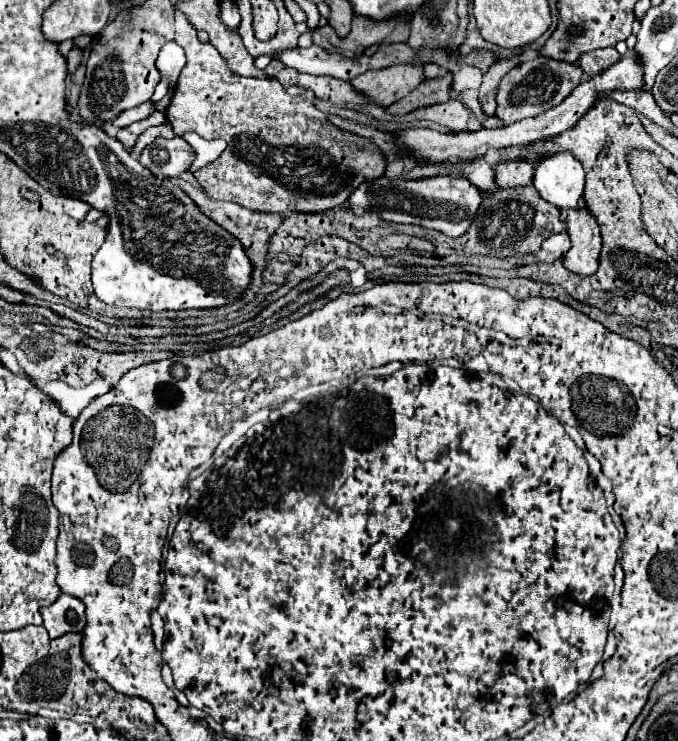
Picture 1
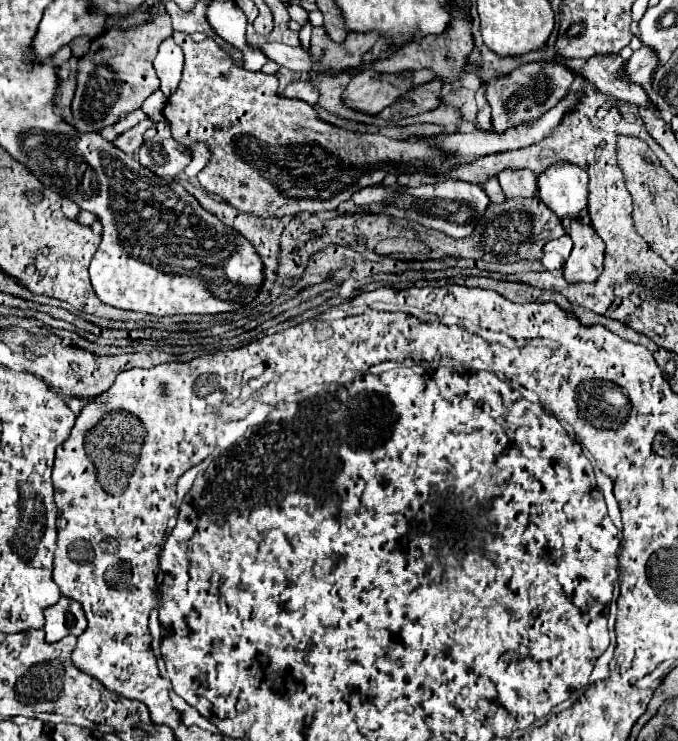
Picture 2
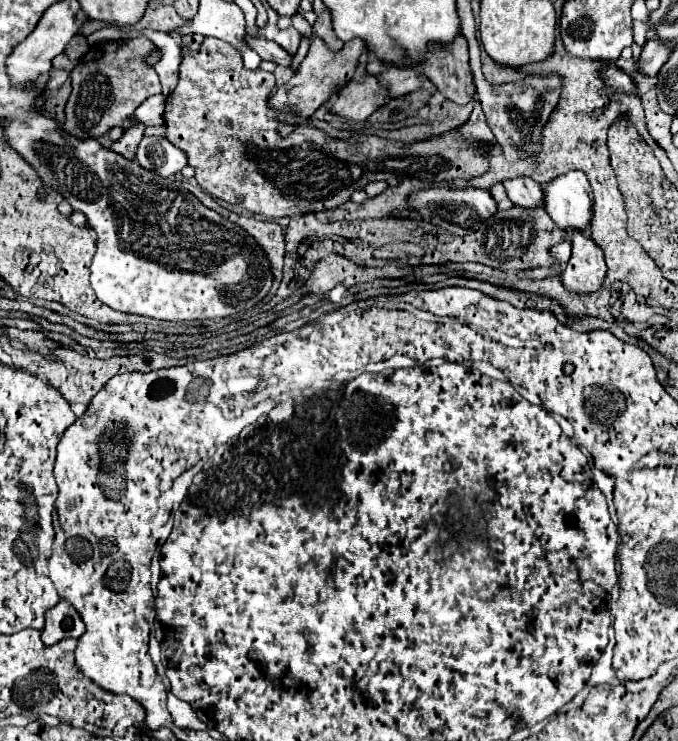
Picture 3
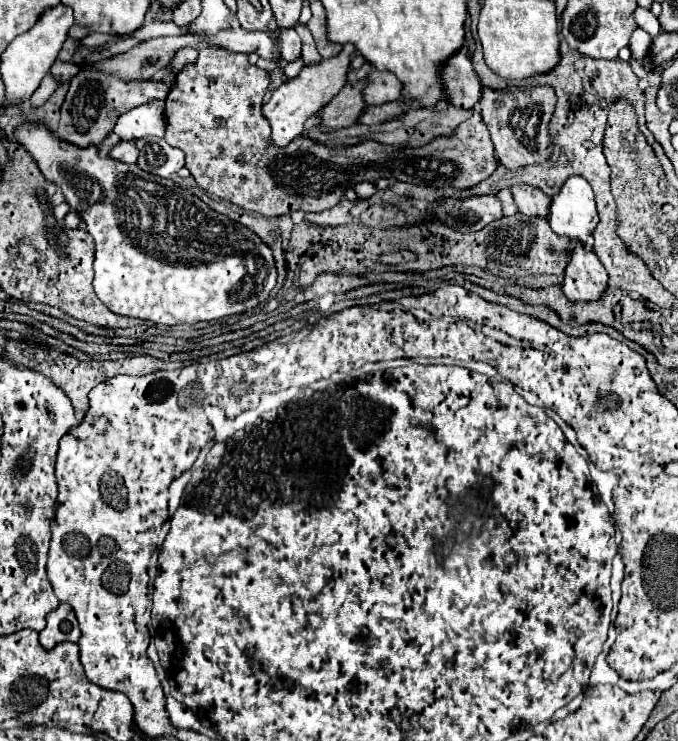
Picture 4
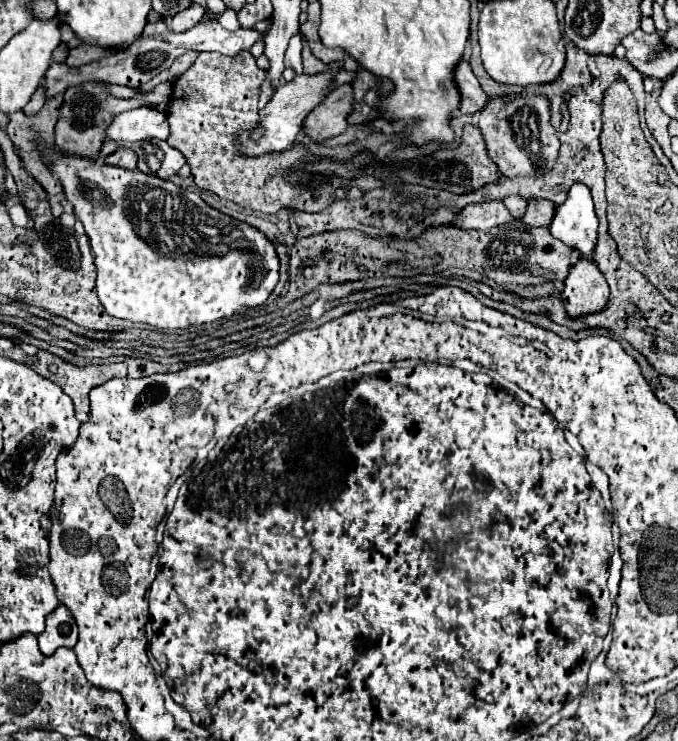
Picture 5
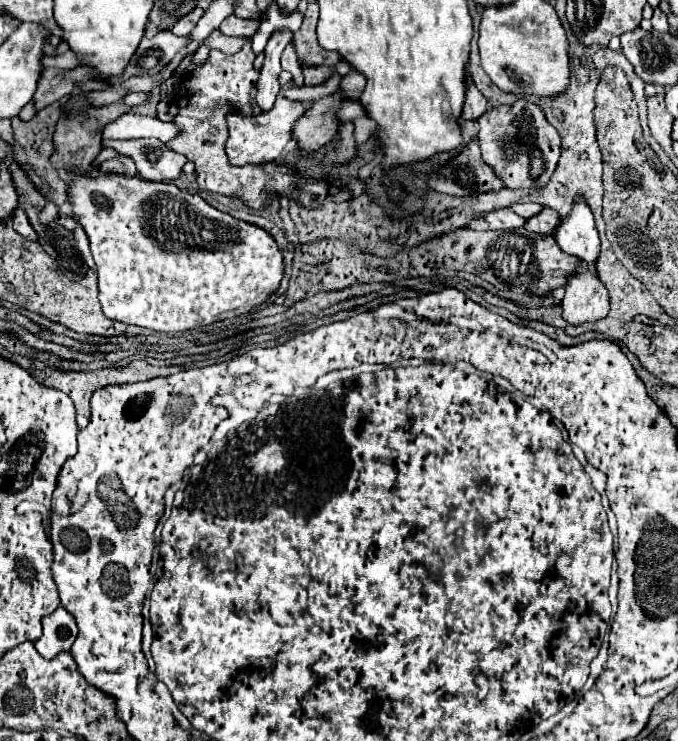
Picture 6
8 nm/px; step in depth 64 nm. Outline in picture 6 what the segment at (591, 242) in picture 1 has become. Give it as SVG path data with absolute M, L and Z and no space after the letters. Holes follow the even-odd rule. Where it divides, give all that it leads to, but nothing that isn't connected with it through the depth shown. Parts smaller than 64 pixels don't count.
M590 272L574 274L566 284L566 296L562 300L562 318L572 324L596 322L606 318L610 310L608 290Z

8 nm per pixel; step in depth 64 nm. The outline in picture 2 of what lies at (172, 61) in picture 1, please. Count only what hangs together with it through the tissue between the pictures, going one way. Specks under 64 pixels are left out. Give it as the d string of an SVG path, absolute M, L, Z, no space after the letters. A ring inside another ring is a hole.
M170 36L170 38L162 40L158 56L154 60L154 70L162 82L160 90L164 92L166 98L174 92L174 88L180 82L182 64L184 64L184 56L182 56L182 50L174 44L174 38Z

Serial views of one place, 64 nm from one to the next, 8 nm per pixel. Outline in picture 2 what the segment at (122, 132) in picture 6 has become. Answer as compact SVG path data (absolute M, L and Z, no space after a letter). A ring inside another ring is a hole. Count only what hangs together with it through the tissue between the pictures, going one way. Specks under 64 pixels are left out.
M156 90L152 96L148 96L148 98L144 100L144 104L142 104L140 110L146 114L146 118L150 118L150 120L154 120L154 122L160 122L160 120L164 120L164 116L162 116L164 102L166 102L166 98L164 98L162 90Z

